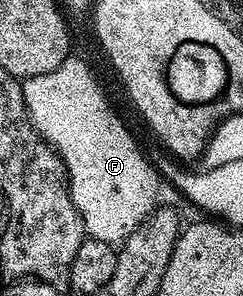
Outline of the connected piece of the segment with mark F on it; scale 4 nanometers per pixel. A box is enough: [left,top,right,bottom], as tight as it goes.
[22,59,161,245]

